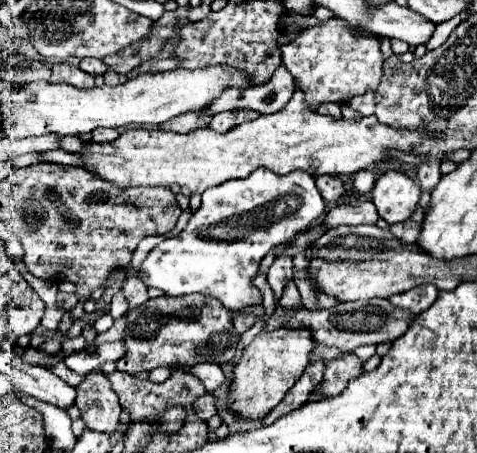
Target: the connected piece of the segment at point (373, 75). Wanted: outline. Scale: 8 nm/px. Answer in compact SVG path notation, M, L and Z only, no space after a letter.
M339 17L303 29L289 45L281 45L281 57L289 73L295 77L295 85L305 91L305 101L313 111L319 103L343 103L353 95L375 89L383 75L379 39L375 35L355 33L355 29Z

